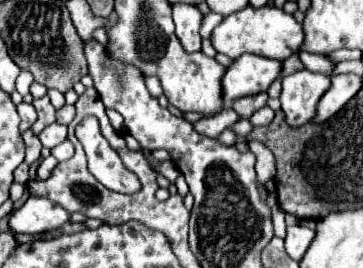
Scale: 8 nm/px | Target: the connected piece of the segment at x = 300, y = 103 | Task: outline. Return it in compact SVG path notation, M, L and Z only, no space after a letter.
M302 69L284 77L280 103L288 125L300 127L308 123L316 113L316 103L330 87L330 77L324 73L312 73Z

